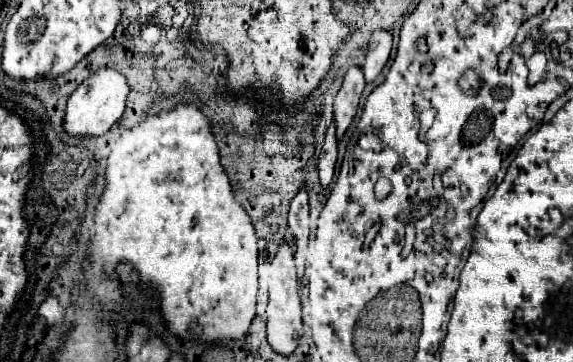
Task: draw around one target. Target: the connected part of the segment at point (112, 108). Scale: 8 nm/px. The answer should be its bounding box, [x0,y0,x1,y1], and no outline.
[65,69,129,135]

